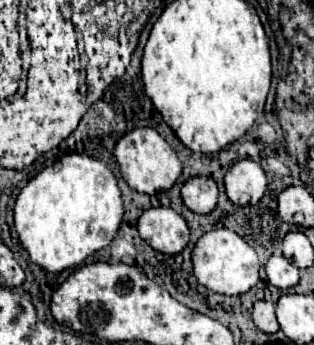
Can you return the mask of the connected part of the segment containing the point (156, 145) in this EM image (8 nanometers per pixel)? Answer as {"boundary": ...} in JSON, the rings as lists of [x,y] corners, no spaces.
{"boundary":[[[143,127],[143,129],[133,129],[131,133],[123,135],[121,141],[115,145],[115,157],[121,169],[123,179],[127,181],[127,185],[139,193],[159,193],[159,191],[167,191],[175,185],[175,181],[181,177],[183,173],[183,165],[179,161],[179,157],[175,155],[175,151],[169,147],[169,143],[151,127]]]}

